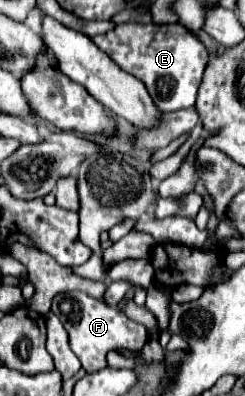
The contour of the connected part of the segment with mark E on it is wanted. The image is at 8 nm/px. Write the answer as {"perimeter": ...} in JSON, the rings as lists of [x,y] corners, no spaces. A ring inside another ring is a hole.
{"perimeter":[[[122,23],[104,35],[92,37],[92,41],[106,55],[110,55],[110,59],[120,69],[132,73],[146,85],[150,97],[154,99],[154,105],[160,111],[178,111],[194,105],[204,65],[208,61],[208,51],[186,27],[178,23],[174,25]]]}

